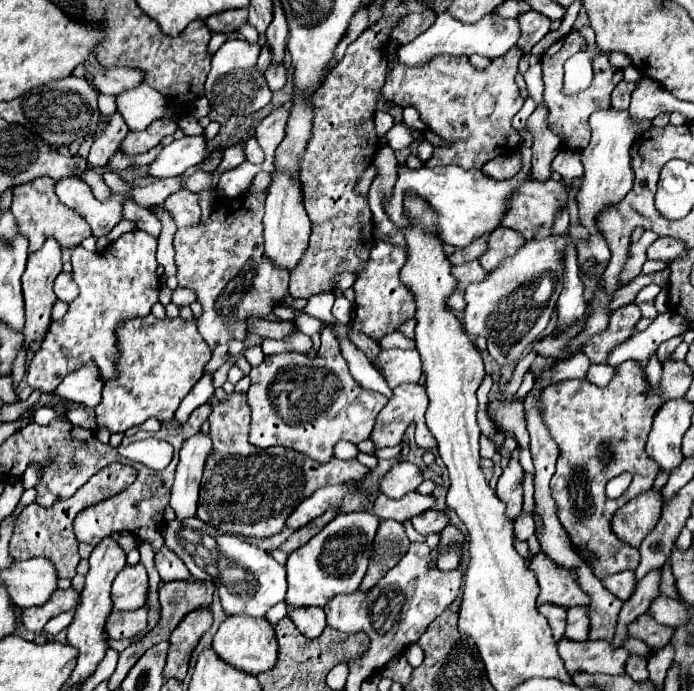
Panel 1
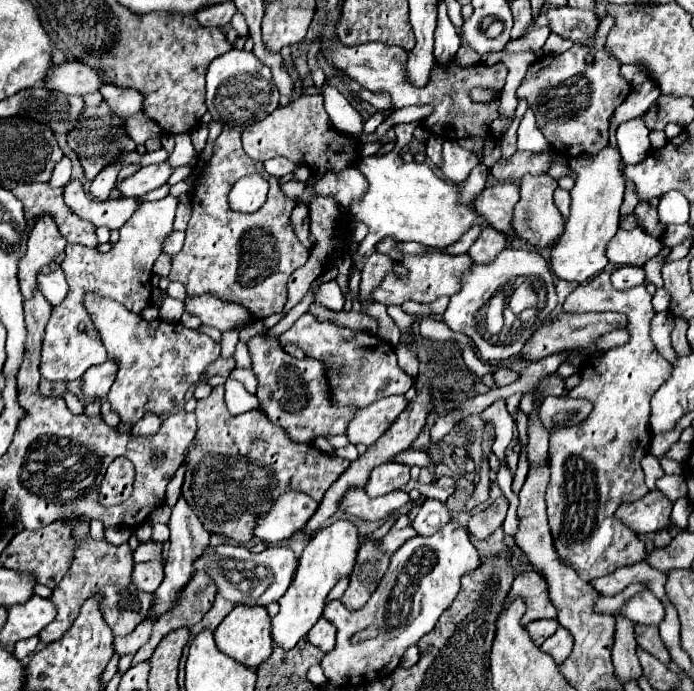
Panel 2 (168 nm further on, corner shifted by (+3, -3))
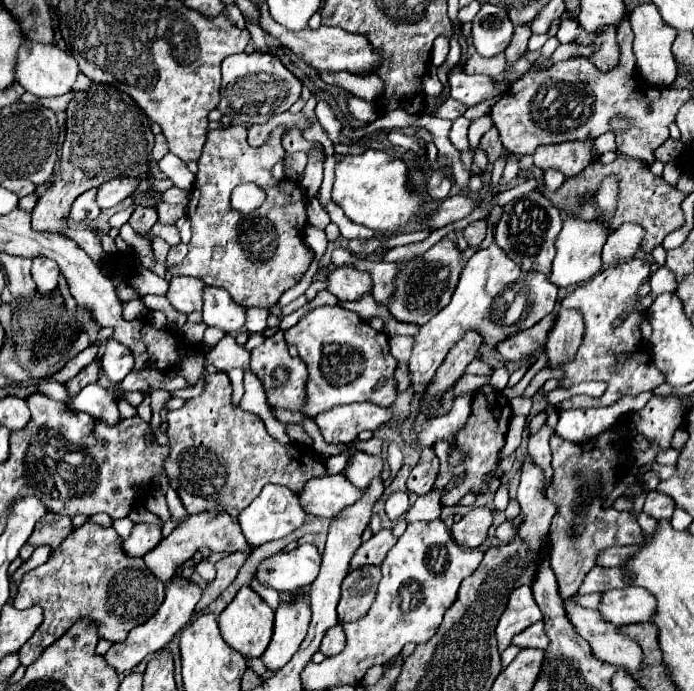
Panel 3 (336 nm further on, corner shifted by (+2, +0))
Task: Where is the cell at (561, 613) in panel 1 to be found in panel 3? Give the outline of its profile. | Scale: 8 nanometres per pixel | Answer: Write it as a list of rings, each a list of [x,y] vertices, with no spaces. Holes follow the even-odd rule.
[[[542,621],[534,623],[532,627],[528,627],[522,633],[518,633],[514,637],[512,645],[520,647],[520,649],[528,649],[528,647],[532,647],[532,649],[546,649],[548,647],[548,637],[544,633],[544,623]]]

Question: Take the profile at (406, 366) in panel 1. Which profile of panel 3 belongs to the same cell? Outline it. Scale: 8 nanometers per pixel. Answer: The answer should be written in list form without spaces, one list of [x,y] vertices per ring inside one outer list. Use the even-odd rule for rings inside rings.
[[[338,305],[316,307],[284,335],[288,345],[298,347],[300,359],[308,367],[306,403],[302,415],[316,417],[318,413],[344,403],[370,401],[380,407],[394,403],[396,389],[392,373],[396,369],[396,359],[390,355],[388,337],[372,329],[356,313],[346,311]]]

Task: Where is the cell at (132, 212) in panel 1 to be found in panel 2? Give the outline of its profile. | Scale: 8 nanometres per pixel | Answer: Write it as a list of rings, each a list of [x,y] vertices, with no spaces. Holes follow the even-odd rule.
[[[171,232],[171,236],[167,236],[167,240],[163,242],[163,252],[175,256],[183,246],[183,238],[185,238],[183,232]]]

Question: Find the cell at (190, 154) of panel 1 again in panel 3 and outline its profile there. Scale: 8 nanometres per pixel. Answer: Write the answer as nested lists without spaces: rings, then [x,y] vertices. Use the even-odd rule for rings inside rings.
[[[122,177],[122,179],[112,179],[112,181],[106,181],[98,187],[98,193],[96,193],[96,203],[100,209],[110,209],[118,203],[122,203],[126,197],[130,197],[136,189],[136,183],[138,179],[128,179],[128,177]]]

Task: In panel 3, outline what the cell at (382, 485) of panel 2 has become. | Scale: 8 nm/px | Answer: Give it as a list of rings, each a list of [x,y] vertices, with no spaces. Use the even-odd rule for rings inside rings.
[[[354,451],[344,469],[344,477],[358,489],[364,489],[364,485],[368,485],[374,477],[382,473],[382,467],[384,467],[384,461],[380,457]]]

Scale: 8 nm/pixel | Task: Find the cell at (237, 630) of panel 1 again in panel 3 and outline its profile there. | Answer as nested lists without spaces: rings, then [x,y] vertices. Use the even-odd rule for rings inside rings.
[[[242,587],[234,601],[220,613],[218,617],[220,623],[220,631],[224,641],[236,649],[238,653],[242,653],[244,657],[260,657],[272,637],[272,627],[274,627],[274,611],[268,607],[268,603],[250,587]]]

